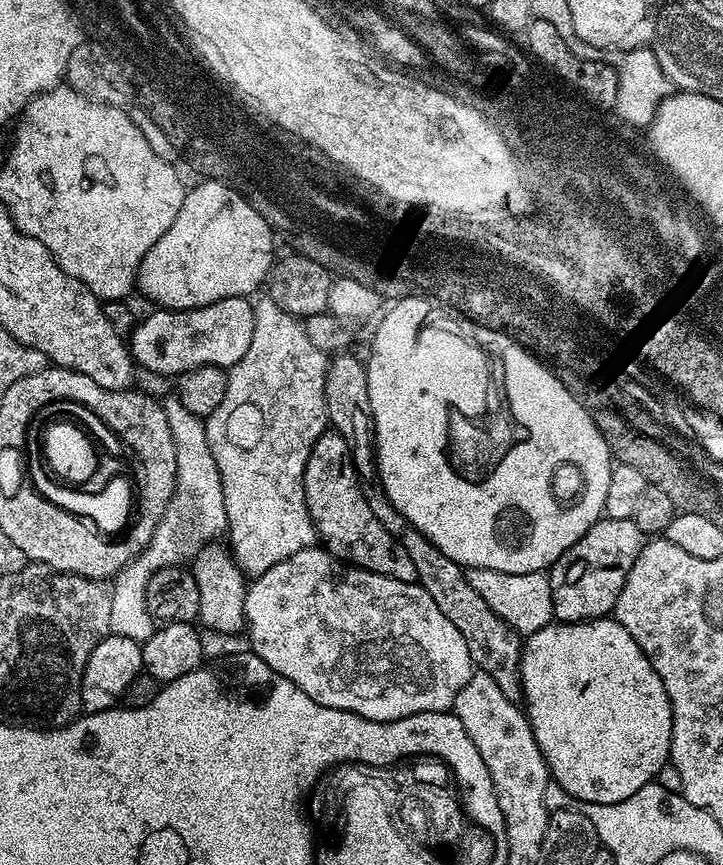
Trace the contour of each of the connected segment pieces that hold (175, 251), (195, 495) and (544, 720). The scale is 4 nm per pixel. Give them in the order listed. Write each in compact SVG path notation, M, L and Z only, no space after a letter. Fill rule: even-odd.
M202 179L185 191L178 218L170 222L170 230L166 230L166 234L162 234L162 238L150 246L146 258L142 258L136 271L136 288L146 299L156 303L153 305L164 310L201 308L222 298L251 297L251 292L259 284L261 287L272 271L272 236L274 230L262 218L262 214L258 214L258 210L254 210L235 190L220 180Z
M177 398L165 405L166 422L170 422L170 434L174 434L176 455L176 492L168 509L154 530L154 538L134 557L126 567L117 572L111 581L110 632L141 642L152 637L154 621L144 609L144 591L152 573L160 568L170 568L188 562L201 548L213 543L216 536L223 537L228 527L226 502L222 494L222 478L218 474L218 462L210 454L210 446L204 429L205 421L186 410Z
M615 618L603 620L584 620L580 624L561 624L553 622L542 630L531 633L523 641L520 653L520 687L522 700L526 705L528 724L532 728L534 738L538 742L538 750L542 750L544 760L548 764L548 775L558 786L562 787L566 794L572 796L573 801L579 803L604 803L612 804L622 802L630 798L632 794L641 790L647 784L657 779L659 771L664 763L670 760L672 750L672 703L664 689L664 680L650 666L646 654L630 638L626 626L622 626Z

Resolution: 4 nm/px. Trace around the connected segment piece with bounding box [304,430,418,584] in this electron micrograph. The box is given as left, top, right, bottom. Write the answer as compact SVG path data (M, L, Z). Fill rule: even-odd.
M325 430L318 442L314 442L304 471L304 493L319 543L327 552L349 566L365 568L398 582L416 583L418 570L414 570L410 554L406 554L390 530L386 530L386 526L374 518L363 496L362 481L352 465L351 452L342 434Z

